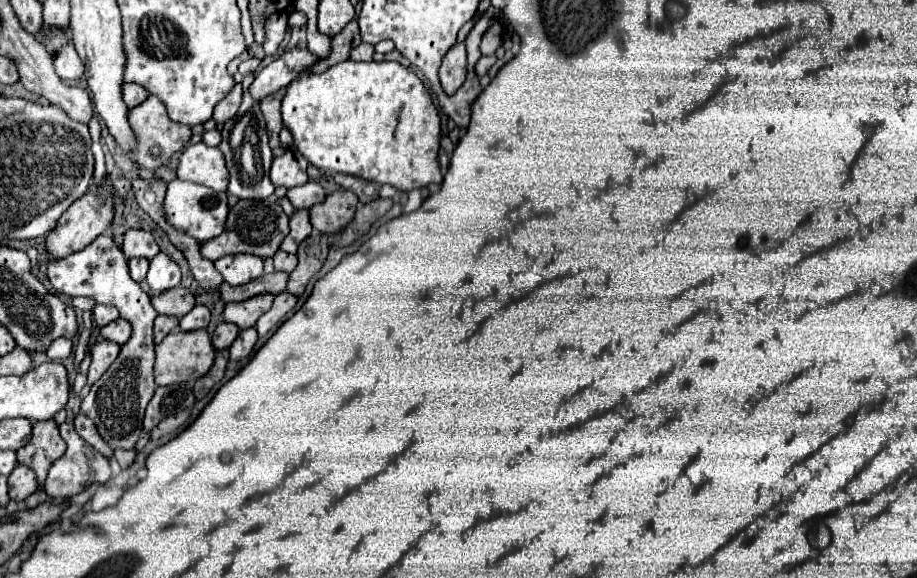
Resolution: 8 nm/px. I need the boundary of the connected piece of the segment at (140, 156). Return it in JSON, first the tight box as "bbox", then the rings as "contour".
{"bbox":[128,96,192,170],"contour":[[[150,96],[146,102],[132,108],[130,116],[128,116],[128,122],[130,122],[132,130],[138,136],[138,150],[134,152],[132,158],[136,160],[136,164],[142,170],[156,170],[160,166],[166,166],[170,162],[172,154],[180,152],[186,146],[186,142],[190,140],[190,136],[192,136],[192,130],[188,126],[176,124],[176,122],[172,122],[168,118],[164,102],[160,98],[156,98],[156,96]]]}

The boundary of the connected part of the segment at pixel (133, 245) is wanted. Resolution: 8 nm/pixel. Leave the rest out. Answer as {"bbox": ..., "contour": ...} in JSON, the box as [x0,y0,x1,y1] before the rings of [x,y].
{"bbox":[122,230,160,260],"contour":[[[128,230],[124,234],[122,250],[124,250],[128,260],[130,258],[148,258],[148,260],[152,260],[160,252],[154,236],[146,230]]]}

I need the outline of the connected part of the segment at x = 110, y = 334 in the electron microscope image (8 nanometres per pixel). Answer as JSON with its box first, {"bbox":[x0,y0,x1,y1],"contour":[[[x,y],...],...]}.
{"bbox":[100,318,132,344],"contour":[[[118,318],[118,320],[114,320],[114,322],[110,322],[108,326],[104,326],[102,330],[100,330],[100,336],[102,338],[106,338],[106,340],[112,340],[112,342],[116,342],[116,344],[126,344],[126,340],[130,338],[130,334],[132,334],[132,326],[130,326],[130,322],[126,322],[124,318]]]}

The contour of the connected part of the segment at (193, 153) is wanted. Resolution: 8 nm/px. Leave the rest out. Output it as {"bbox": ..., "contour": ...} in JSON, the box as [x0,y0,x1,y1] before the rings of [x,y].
{"bbox":[178,142,230,192],"contour":[[[204,142],[188,146],[180,154],[178,178],[208,186],[216,192],[226,192],[230,174],[226,170],[226,162],[218,148],[210,148]]]}

